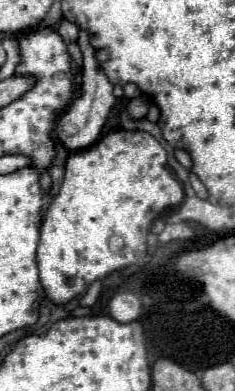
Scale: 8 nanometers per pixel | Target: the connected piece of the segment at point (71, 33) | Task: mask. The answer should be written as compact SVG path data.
M63 21L63 23L59 25L59 35L63 37L63 41L65 41L67 45L71 45L71 43L77 43L77 37L79 37L79 27L77 27L75 23Z

